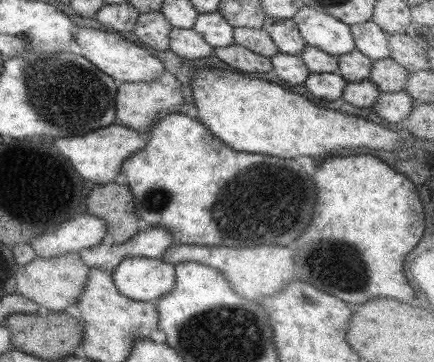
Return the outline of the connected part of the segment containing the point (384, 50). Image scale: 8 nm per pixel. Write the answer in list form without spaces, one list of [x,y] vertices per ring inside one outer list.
[[[372,21],[352,24],[349,26],[355,50],[368,59],[381,60],[389,57],[387,35]]]

